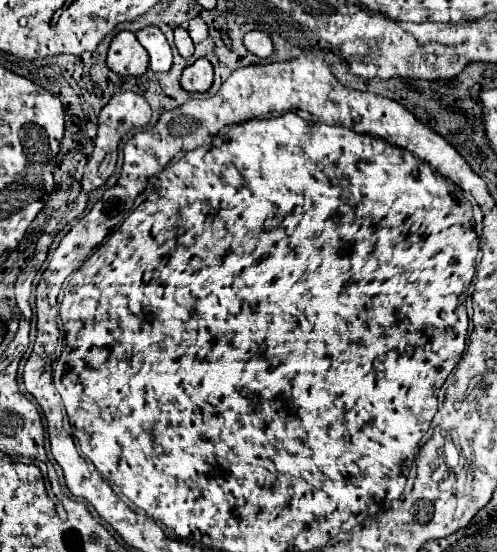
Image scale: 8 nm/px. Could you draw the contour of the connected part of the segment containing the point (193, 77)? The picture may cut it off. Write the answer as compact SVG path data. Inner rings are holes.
M206 58L196 60L182 72L182 88L188 92L208 92L214 80L214 68Z

